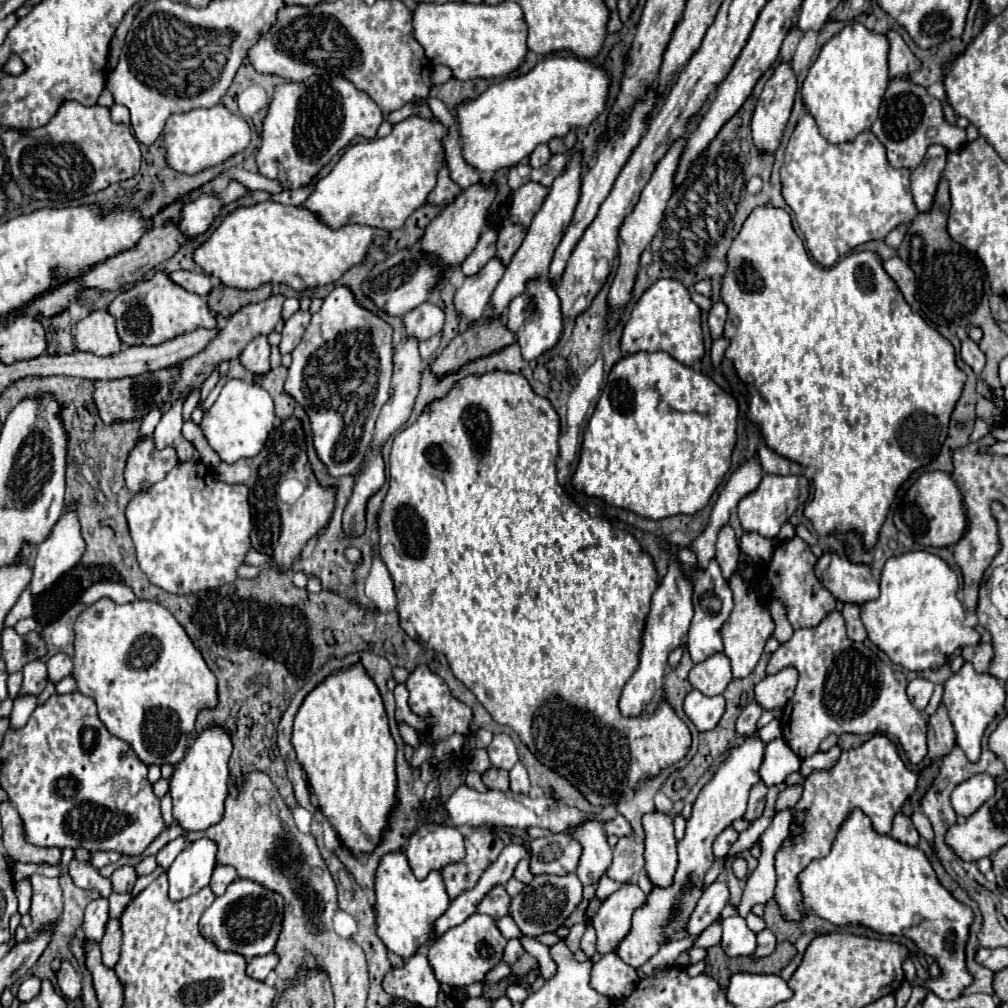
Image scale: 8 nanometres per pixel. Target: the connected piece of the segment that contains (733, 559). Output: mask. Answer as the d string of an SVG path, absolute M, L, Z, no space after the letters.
M725 525L719 531L719 537L717 537L715 561L719 563L723 577L727 581L737 573L737 557L739 557L739 547L737 547L737 541L735 541L735 533L733 533L731 525Z

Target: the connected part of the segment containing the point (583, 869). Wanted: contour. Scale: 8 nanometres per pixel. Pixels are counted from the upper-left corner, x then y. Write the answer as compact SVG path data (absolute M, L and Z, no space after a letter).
M585 821L569 833L583 845L583 855L577 867L577 877L583 885L597 885L597 881L607 873L613 851L607 843L607 835L599 821Z

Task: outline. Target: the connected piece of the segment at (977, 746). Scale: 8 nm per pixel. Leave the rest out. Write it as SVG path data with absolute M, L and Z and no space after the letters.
M965 663L959 673L955 673L945 683L943 703L949 711L949 717L953 721L953 727L957 731L957 745L963 749L965 757L973 763L981 757L981 739L987 729L987 725L1005 709L1005 689L1003 683L989 673L977 673L973 665Z

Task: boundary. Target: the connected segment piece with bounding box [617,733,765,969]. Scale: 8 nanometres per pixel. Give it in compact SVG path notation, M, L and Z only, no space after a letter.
M757 733L749 735L743 741L743 745L729 749L725 761L719 763L713 777L699 791L699 795L693 803L691 817L687 821L685 837L683 837L683 841L679 841L679 867L677 867L673 885L667 889L655 887L647 895L647 903L641 909L637 909L633 915L633 927L631 927L629 935L617 947L617 955L631 967L635 967L635 969L641 967L647 959L651 959L659 951L659 947L665 943L665 939L671 933L687 927L689 915L695 909L695 905L703 893L701 891L703 877L715 859L711 845L725 827L729 827L733 821L743 817L749 791L753 785L757 785L761 781L759 767L761 767L763 755L765 755L765 741Z

